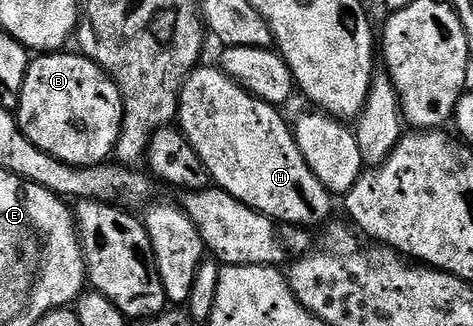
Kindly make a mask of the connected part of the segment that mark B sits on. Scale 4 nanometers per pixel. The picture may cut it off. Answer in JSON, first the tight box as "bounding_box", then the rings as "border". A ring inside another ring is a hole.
{"bounding_box":[17,50,125,168],"border":[[[67,50],[36,55],[27,65],[25,86],[19,95],[17,119],[29,142],[33,142],[33,146],[45,154],[78,168],[92,168],[94,164],[108,163],[112,159],[111,151],[120,147],[119,135],[125,130],[123,95],[115,81],[94,60],[83,56],[70,56]]]}

